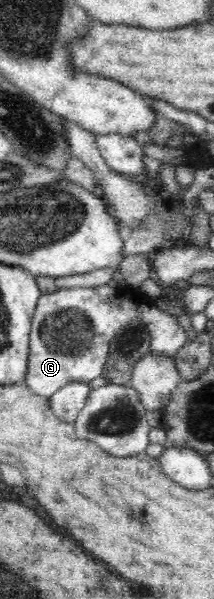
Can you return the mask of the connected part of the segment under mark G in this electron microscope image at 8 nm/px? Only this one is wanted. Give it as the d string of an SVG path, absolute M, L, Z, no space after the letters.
M108 284L96 287L73 287L58 289L54 293L46 293L46 295L41 294L32 317L31 332L29 333L29 362L25 384L32 393L49 398L63 385L71 382L89 383L92 380L97 380L104 373L109 345L117 330L134 320L143 320L150 328L153 351L161 351L163 355L174 358L176 351L190 341L186 336L186 331L178 324L176 318L170 313L161 311L145 294L139 296L124 285L115 288L108 286Z

